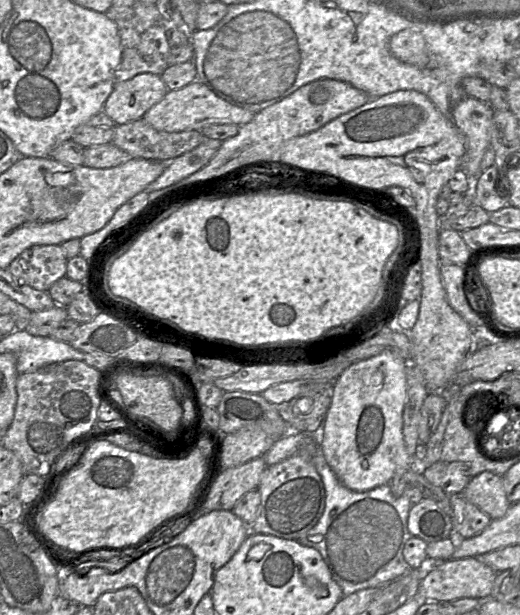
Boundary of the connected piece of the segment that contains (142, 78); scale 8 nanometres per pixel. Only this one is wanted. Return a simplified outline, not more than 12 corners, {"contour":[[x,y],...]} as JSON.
{"contour":[[160,75],[116,82],[102,111],[138,120],[168,92]]}

